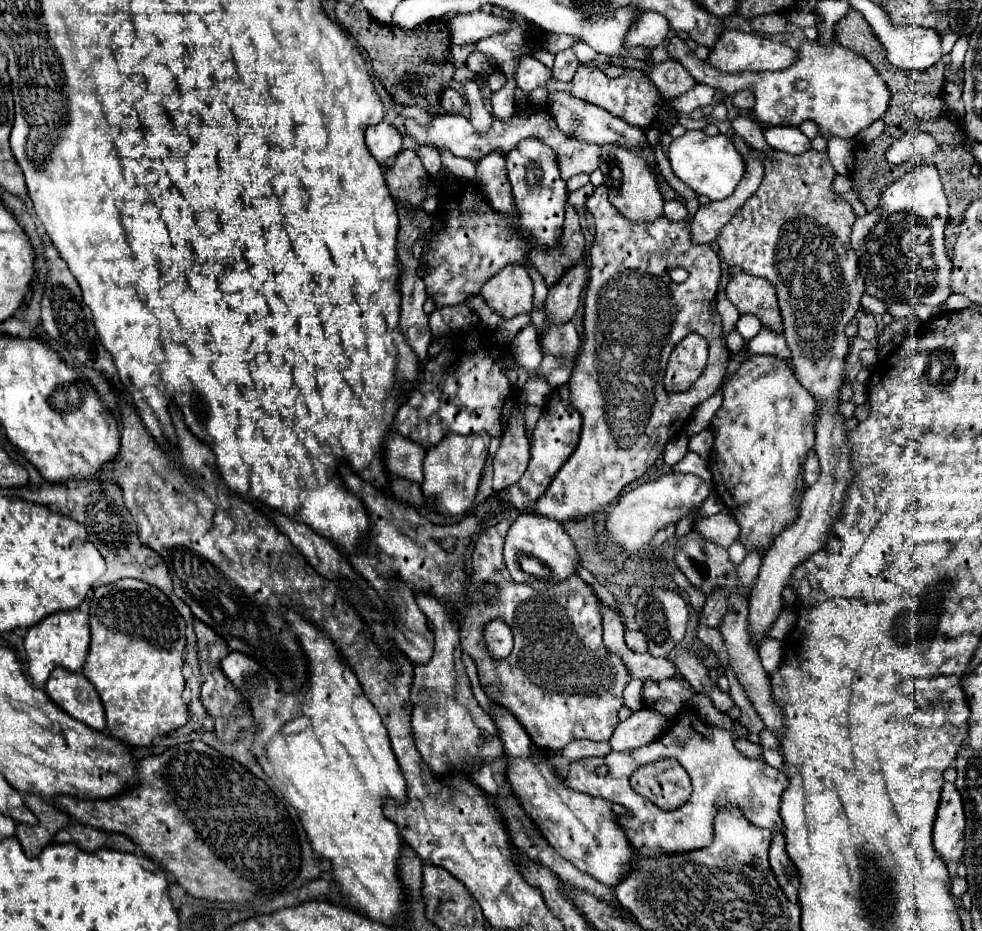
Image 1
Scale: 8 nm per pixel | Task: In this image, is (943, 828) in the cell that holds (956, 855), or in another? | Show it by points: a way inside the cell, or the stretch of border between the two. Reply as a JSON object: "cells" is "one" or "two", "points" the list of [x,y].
{"cells":"one","points":[[950,855]]}

